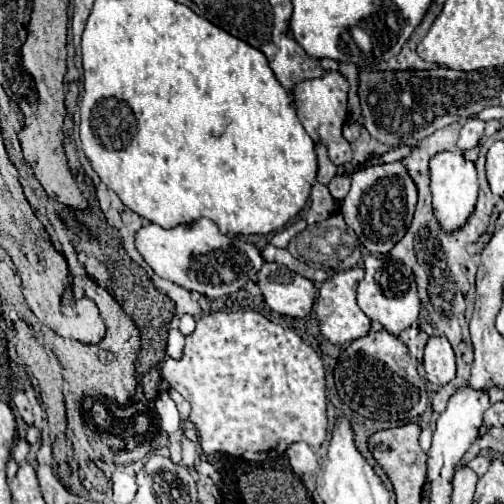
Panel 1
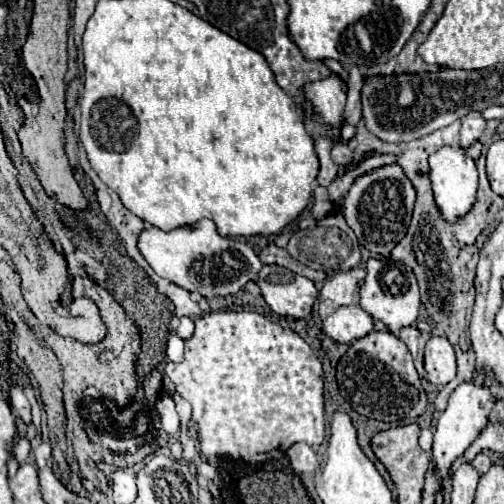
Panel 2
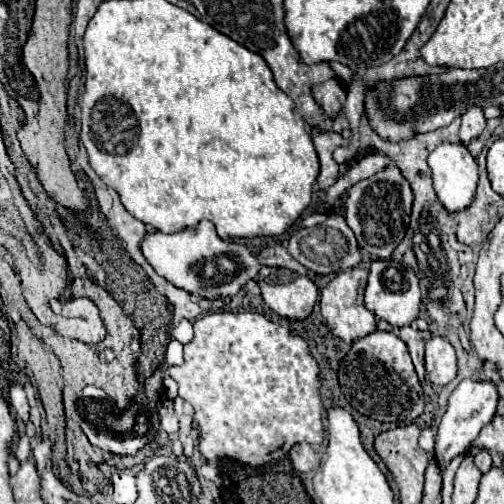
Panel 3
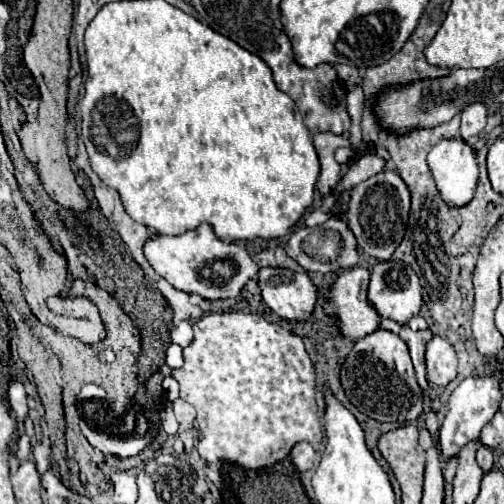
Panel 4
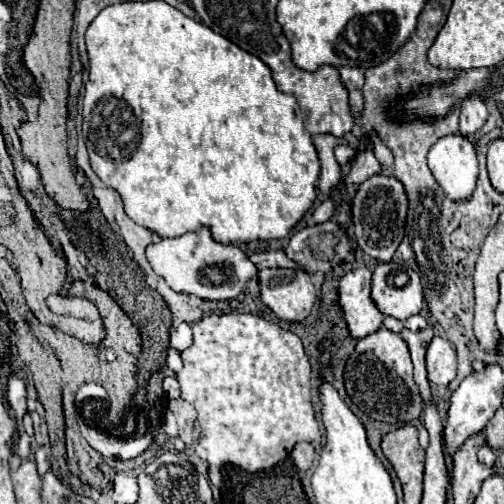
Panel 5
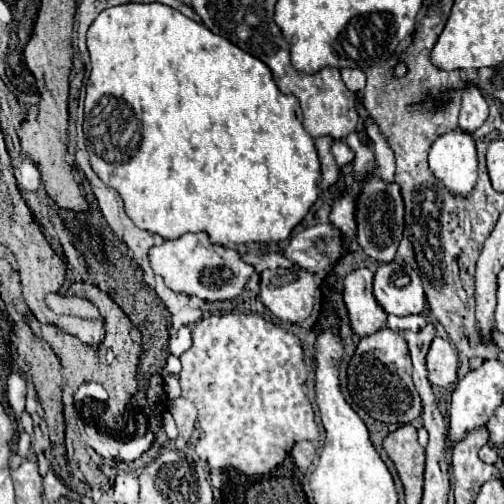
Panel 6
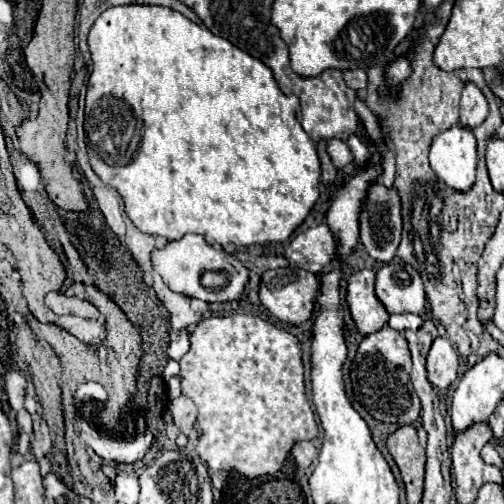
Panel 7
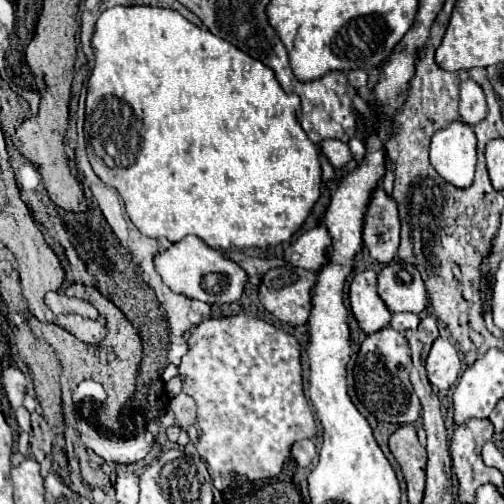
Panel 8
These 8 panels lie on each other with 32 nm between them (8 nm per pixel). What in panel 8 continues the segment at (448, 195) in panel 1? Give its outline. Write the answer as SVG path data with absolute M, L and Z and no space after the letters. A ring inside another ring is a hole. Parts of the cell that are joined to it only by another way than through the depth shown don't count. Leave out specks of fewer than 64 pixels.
M450 122L432 136L430 162L436 172L450 184L466 188L474 180L476 134L466 122Z

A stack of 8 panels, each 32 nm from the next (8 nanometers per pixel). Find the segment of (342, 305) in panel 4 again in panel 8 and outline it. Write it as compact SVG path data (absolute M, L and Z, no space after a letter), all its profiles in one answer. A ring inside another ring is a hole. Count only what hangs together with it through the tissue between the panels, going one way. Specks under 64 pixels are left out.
M364 270L354 276L350 284L350 306L360 328L366 334L378 332L392 320L392 312L388 312L388 306L384 304L384 300L380 300L376 292L374 270Z

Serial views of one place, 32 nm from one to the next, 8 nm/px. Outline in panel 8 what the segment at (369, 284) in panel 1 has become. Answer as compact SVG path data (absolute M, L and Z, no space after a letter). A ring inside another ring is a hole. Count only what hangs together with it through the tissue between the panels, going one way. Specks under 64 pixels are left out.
M390 262L378 274L378 294L390 312L424 312L428 304L426 286L414 264Z

